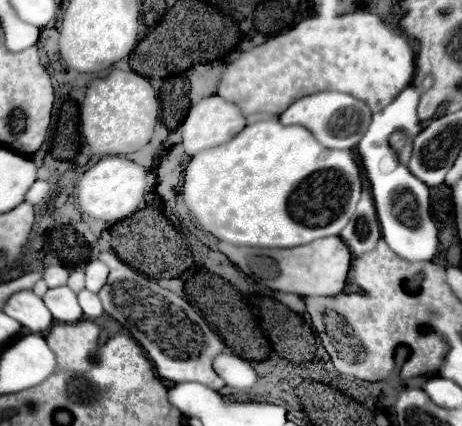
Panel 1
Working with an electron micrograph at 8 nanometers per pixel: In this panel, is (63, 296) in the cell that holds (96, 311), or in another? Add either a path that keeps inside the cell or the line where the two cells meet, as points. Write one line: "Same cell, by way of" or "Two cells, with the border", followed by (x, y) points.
Two cells, with the border (77, 294), (78, 303), (80, 304), (80, 307), (83, 311), (83, 318)

